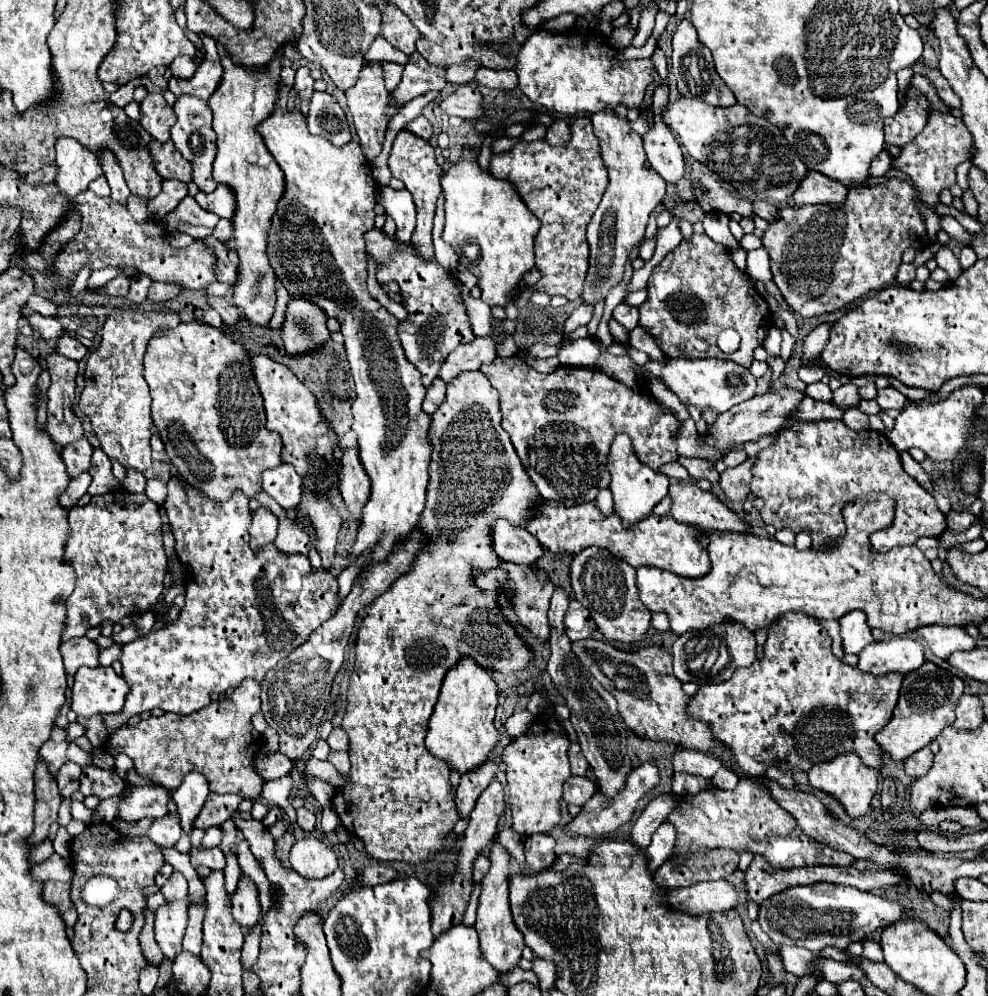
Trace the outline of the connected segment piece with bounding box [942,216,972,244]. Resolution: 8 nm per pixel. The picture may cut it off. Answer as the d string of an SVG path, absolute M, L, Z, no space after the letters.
M944 216L944 218L942 218L942 230L944 230L944 232L948 232L952 238L962 240L964 244L968 244L968 242L972 240L972 234L968 234L968 232L960 226L960 222L958 222L958 220L954 220L952 216Z

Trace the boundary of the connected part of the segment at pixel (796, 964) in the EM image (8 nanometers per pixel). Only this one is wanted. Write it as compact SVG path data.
M782 946L780 948L780 954L782 954L782 962L784 962L784 968L794 974L794 976L802 976L802 974L812 974L816 978L822 980L822 976L818 972L814 972L808 962L812 958L818 958L816 952L810 952L810 950L802 950L802 948L790 948L790 946Z

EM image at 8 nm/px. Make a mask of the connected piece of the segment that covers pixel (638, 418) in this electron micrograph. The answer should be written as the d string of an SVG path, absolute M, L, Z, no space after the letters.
M520 356L512 358L494 358L492 364L482 366L482 372L490 380L490 384L500 392L500 408L502 408L502 428L510 434L512 444L526 466L528 476L536 484L538 492L546 500L558 500L566 506L582 504L596 500L602 488L610 486L610 474L606 470L608 448L616 434L628 434L634 442L634 450L644 464L650 464L658 470L666 462L674 462L676 454L676 428L680 422L672 414L664 414L662 408L652 402L652 396L642 390L630 390L622 386L622 382L598 374L594 368L568 368L560 366L552 374L536 372L528 366Z

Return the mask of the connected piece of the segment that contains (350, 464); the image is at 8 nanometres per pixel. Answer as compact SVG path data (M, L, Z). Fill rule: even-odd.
M358 446L346 448L340 462L342 462L340 492L342 492L342 498L348 506L348 510L358 520L362 516L362 506L366 504L366 498L370 496L370 482L366 478L366 472L362 470Z

